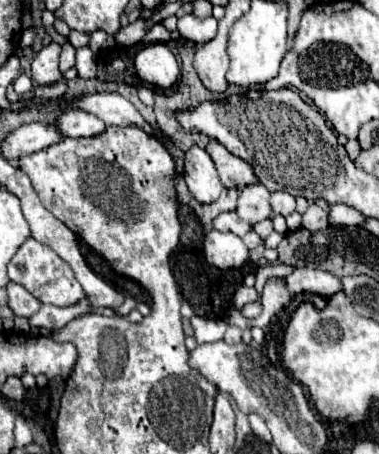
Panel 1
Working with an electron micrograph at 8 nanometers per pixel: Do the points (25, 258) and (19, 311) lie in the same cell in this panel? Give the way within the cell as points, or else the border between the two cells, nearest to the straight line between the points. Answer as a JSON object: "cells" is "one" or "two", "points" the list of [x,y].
{"cells":"two","points":[[9,282],[22,285],[26,291],[29,291],[43,304]]}

